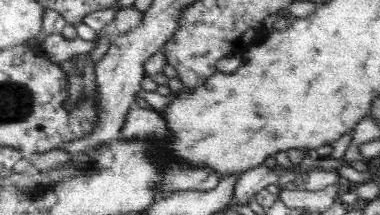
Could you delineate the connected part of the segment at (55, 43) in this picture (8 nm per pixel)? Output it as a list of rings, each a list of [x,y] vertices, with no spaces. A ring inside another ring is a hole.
[[[49,34],[41,46],[47,59],[52,64],[58,65],[60,62],[71,59],[74,55],[84,55],[92,51],[96,47],[96,41],[82,40],[79,36],[68,40],[62,34]]]

